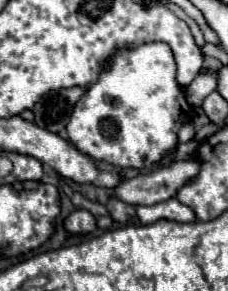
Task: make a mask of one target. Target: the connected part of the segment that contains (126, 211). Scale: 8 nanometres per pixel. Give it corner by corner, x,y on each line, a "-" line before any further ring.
109,198
109,216
119,222
119,224
125,224
129,222
133,216
135,216
135,206
131,204
125,204
121,200
115,200
115,198

